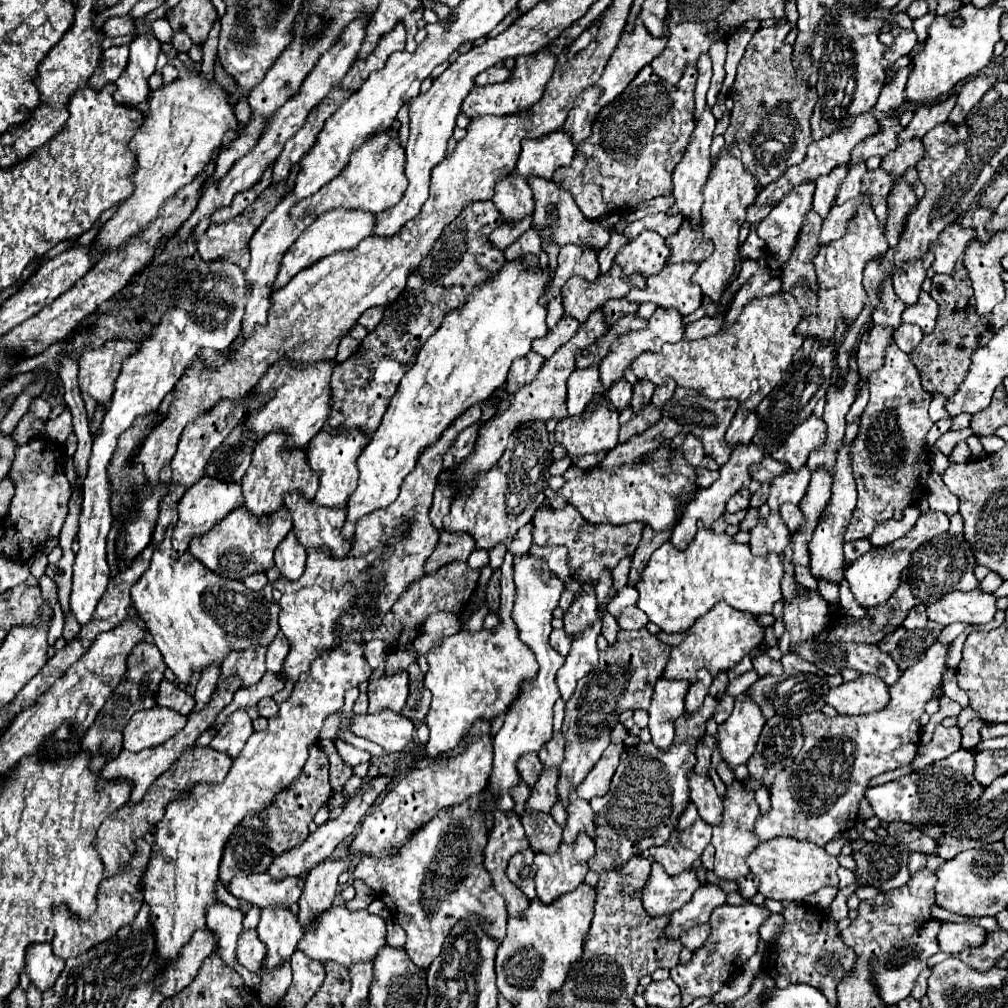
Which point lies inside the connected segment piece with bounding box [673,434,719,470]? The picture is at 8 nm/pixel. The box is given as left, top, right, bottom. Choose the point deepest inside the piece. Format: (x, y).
(693, 452)

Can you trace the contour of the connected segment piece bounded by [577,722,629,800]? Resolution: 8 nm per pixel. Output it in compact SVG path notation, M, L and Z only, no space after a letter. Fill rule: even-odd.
M619 722L615 728L613 728L613 736L611 736L611 744L609 748L603 752L601 760L595 764L595 768L591 770L591 774L579 784L579 798L585 798L585 800L591 800L595 796L605 796L609 792L609 784L611 784L611 778L619 766L619 758L621 758L621 752L623 752L623 740L629 736L629 730Z

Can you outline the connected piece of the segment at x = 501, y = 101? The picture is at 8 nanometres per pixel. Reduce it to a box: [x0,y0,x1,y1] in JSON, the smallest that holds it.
[461,50,557,118]

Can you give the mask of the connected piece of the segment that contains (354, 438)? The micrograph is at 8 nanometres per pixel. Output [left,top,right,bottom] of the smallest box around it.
[309,430,369,508]

